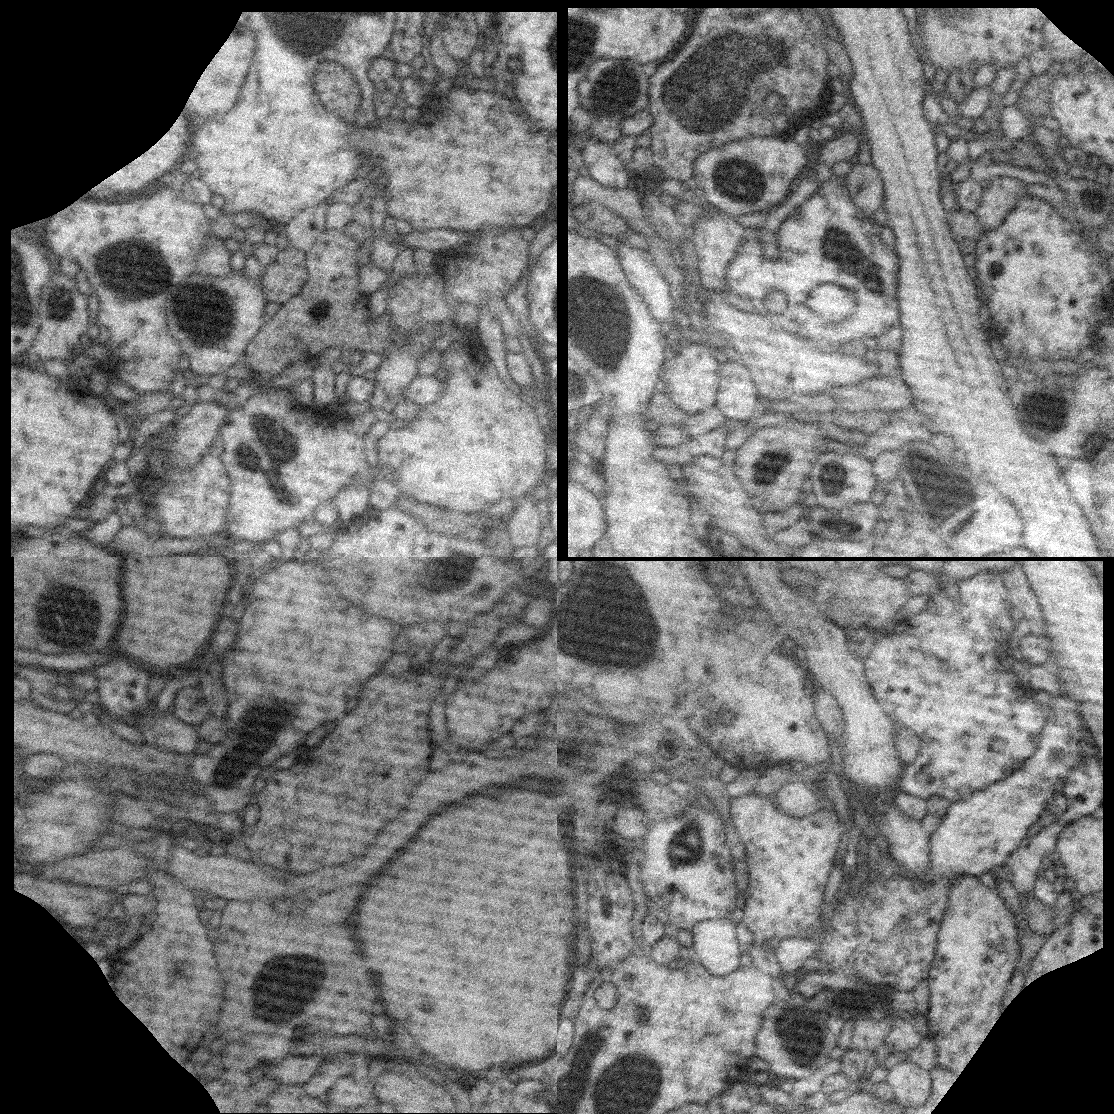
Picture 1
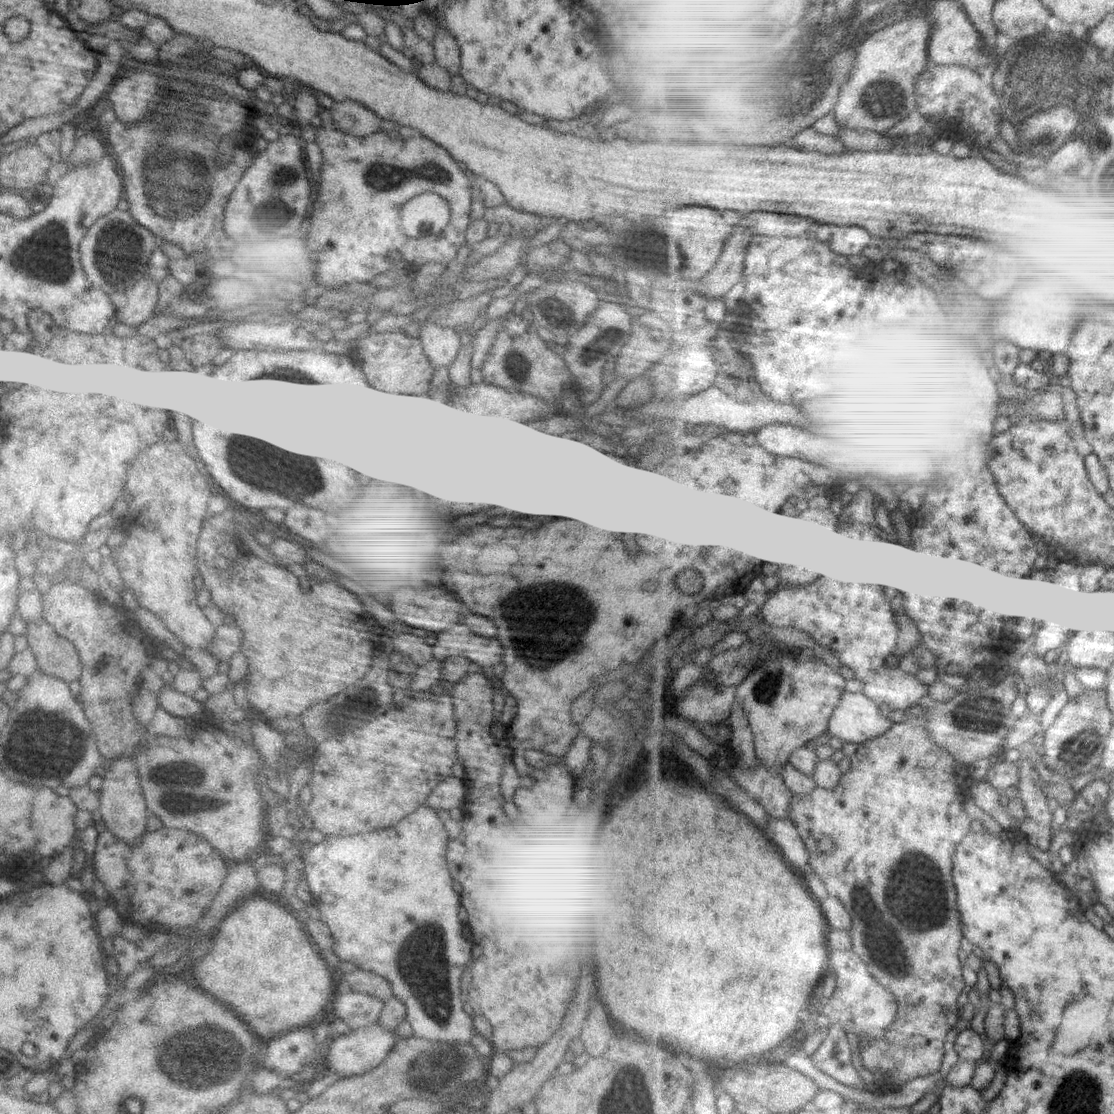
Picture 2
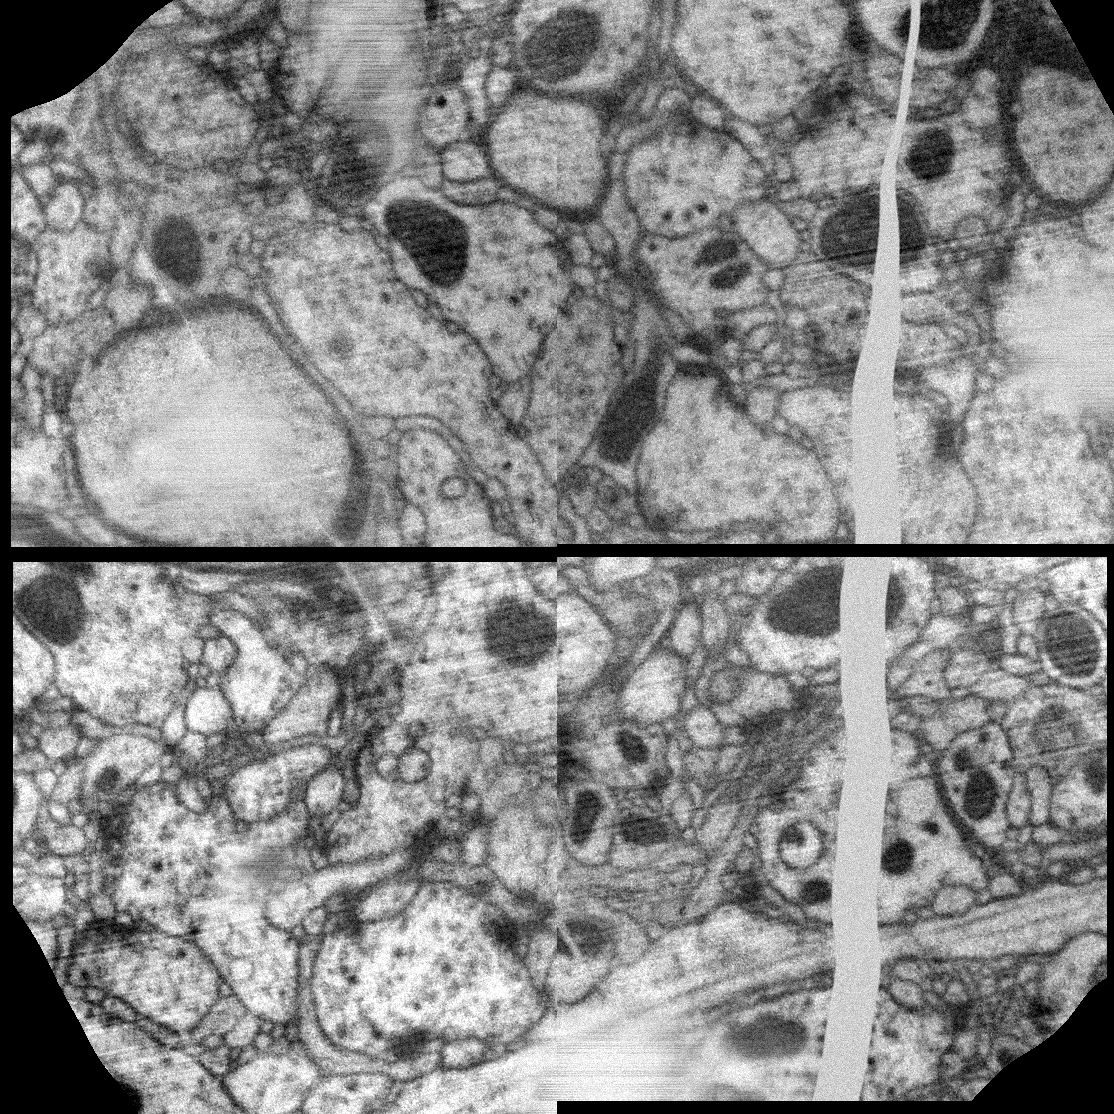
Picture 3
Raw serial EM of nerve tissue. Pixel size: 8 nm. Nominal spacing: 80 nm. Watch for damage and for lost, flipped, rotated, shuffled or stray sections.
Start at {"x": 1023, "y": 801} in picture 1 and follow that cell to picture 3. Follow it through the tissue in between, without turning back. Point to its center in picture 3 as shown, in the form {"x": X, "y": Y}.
{"x": 192, "y": 875}

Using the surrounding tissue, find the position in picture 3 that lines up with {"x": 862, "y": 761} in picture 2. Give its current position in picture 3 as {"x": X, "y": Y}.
{"x": 171, "y": 684}

